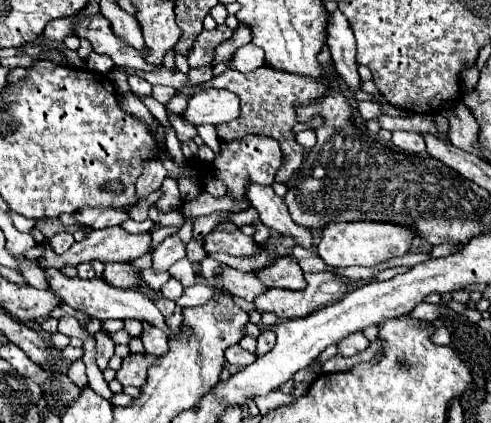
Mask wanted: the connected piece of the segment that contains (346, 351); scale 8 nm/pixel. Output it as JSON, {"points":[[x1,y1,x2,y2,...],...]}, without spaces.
{"points":[[356,332,338,344,338,356,354,356,362,352,366,346,368,346,368,340,364,338,364,334]]}

